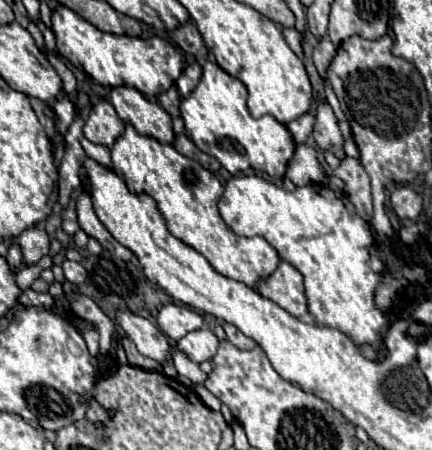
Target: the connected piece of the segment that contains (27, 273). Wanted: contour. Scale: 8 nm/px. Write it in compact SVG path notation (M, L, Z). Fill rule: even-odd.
M44 256L40 262L36 262L34 266L22 266L22 270L18 270L18 288L20 290L26 290L32 286L32 282L40 276L42 270L50 268L52 266L52 260L50 256Z

